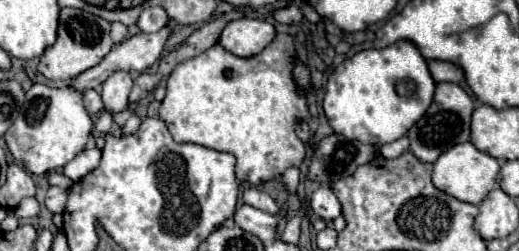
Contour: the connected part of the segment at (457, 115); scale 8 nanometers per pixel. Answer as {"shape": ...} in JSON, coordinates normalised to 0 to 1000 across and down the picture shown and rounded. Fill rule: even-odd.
{"shape":[[[844,331],[832,418],[817,450],[817,466],[805,490],[798,490],[786,522],[790,602],[809,641],[836,649],[848,625],[848,610],[855,610],[859,594],[875,586],[879,570],[906,562],[906,458],[909,458],[909,442],[913,442],[909,394],[902,386],[902,371],[886,339],[879,339],[879,331]]]}

